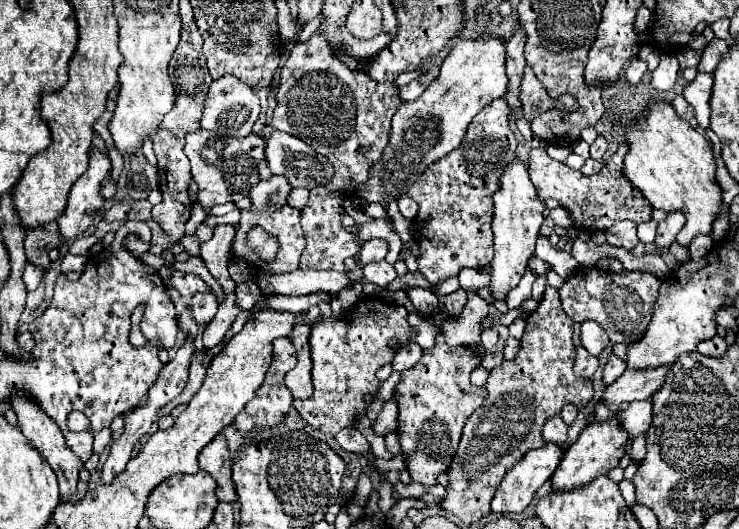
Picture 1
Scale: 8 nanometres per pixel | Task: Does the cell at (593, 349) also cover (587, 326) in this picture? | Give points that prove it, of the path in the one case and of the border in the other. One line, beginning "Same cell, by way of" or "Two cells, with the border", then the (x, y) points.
Same cell, by way of (590, 338)

